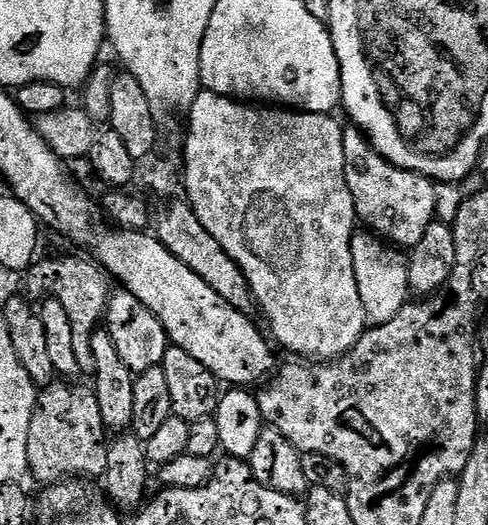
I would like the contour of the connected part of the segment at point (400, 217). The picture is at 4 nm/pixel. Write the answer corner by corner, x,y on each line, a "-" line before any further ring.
347,126
342,138
345,182
352,194
355,216
392,245
402,249
414,248
437,216
437,186
427,177
388,163
357,126

